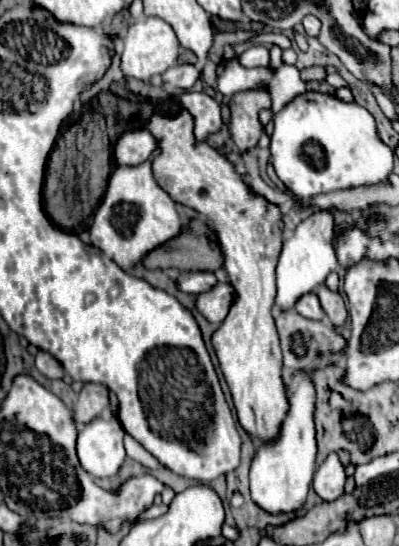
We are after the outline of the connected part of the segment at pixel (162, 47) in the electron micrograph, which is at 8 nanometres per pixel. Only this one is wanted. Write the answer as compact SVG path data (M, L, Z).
M146 17L144 21L132 23L126 29L122 43L124 43L124 51L120 57L122 73L126 77L134 77L134 79L142 79L142 81L148 81L154 75L162 75L162 71L176 65L176 57L180 51L180 45L178 45L178 39L176 39L172 27L158 17Z

